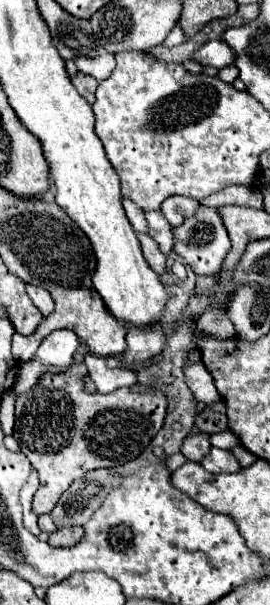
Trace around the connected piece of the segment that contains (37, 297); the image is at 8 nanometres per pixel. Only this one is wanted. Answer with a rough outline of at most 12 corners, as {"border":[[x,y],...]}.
{"border":[[28,284],[26,292],[44,316],[54,312],[48,290]]}

